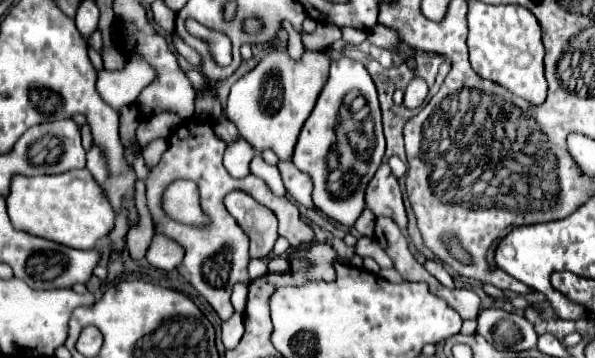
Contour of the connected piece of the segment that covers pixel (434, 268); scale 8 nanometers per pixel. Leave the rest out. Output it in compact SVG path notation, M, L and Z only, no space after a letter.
M428 260L428 264L424 264L426 266L426 270L440 282L440 284L444 284L446 288L454 288L454 280L452 280L452 276L446 272L446 268L442 266L442 264L438 264L438 262L434 262L434 260Z

